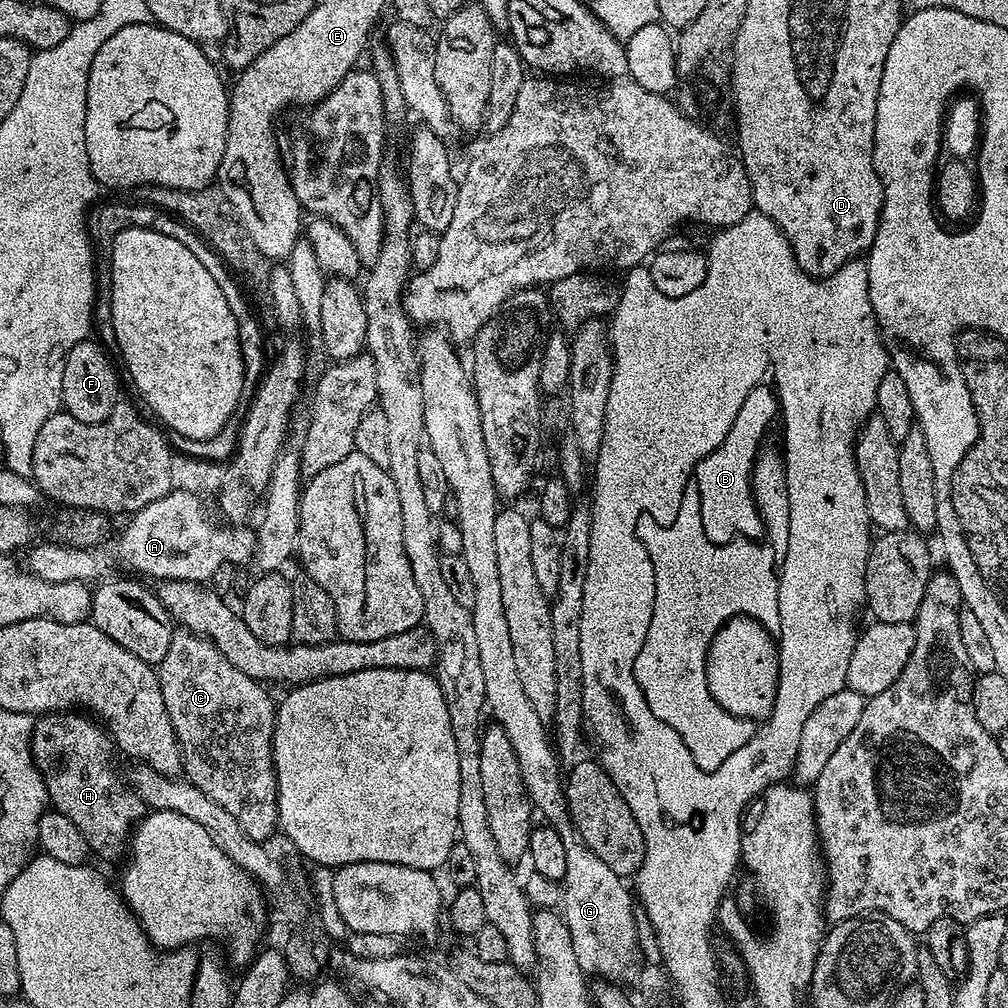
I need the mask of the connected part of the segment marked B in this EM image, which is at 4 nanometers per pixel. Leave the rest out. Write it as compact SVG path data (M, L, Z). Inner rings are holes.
M768 382L756 384L754 390L746 394L746 402L742 402L734 426L730 426L730 434L726 434L723 442L696 465L694 486L700 499L702 526L710 542L729 544L731 540L760 540L765 535L764 523L752 493L752 471L756 455L765 443L764 435L775 420L777 423L780 411L777 389Z

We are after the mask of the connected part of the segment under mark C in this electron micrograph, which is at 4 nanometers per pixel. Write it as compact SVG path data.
M187 630L173 631L170 650L166 650L166 658L158 666L158 675L162 698L184 755L183 773L188 782L202 790L206 798L218 802L250 838L268 842L272 835L277 835L280 826L279 788L272 749L278 704L275 699L272 701L268 693L271 691L261 681L242 674L242 670L218 650L215 642Z

